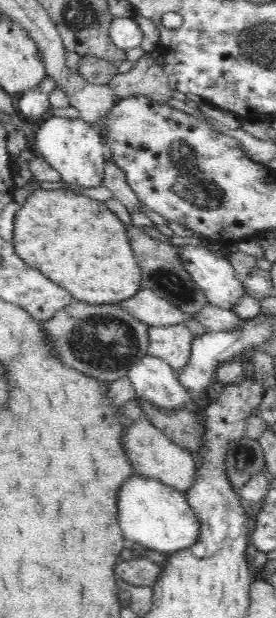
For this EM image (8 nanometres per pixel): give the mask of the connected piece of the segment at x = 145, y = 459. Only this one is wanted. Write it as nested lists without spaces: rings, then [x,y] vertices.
[[[134,420],[130,426],[126,426],[124,436],[122,436],[122,448],[134,468],[134,476],[158,478],[166,486],[172,486],[180,492],[186,492],[192,486],[194,476],[196,476],[196,464],[192,460],[192,454],[186,452],[176,442],[172,442],[150,420]]]

